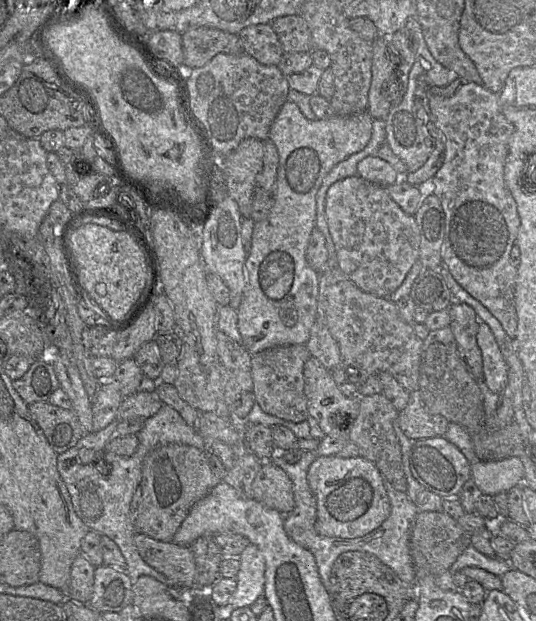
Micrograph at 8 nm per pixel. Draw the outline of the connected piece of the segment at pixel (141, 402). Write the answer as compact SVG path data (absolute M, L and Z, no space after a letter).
M137 391L125 396L117 410L116 421L132 418L149 418L155 415L162 407L163 402L156 391Z

